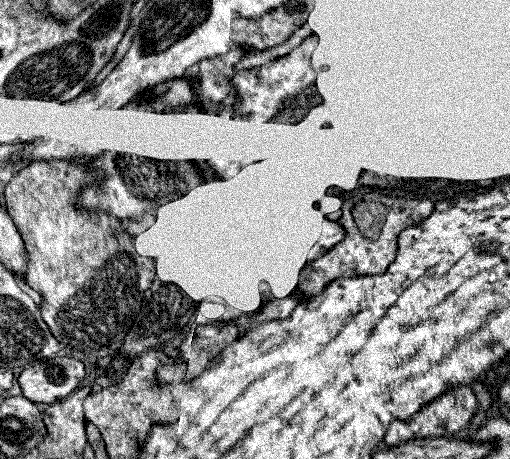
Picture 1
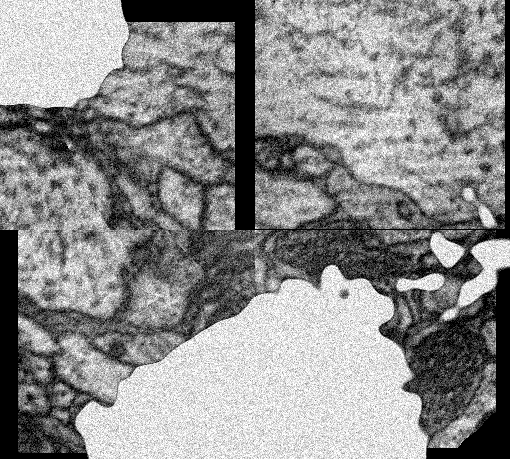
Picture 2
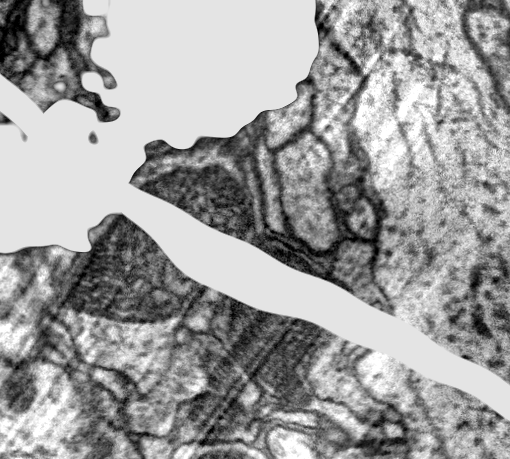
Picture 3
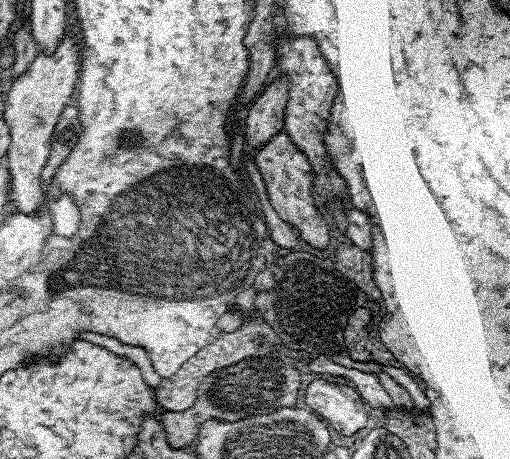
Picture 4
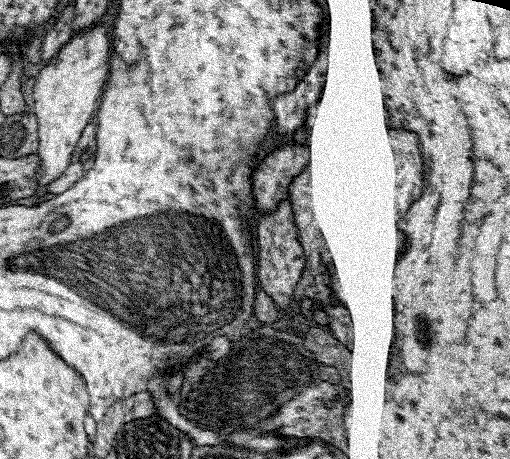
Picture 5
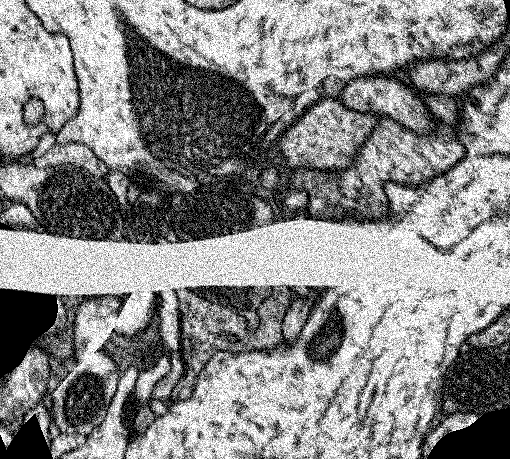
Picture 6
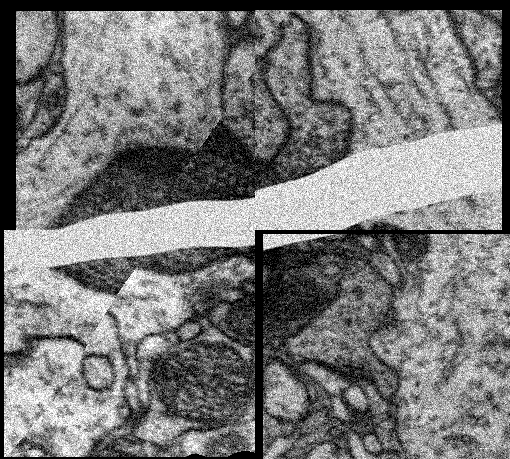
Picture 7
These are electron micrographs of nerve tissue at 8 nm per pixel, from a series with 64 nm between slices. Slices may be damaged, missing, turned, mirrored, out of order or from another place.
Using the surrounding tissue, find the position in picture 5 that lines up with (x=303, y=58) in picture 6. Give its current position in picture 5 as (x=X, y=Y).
(x=199, y=145)

